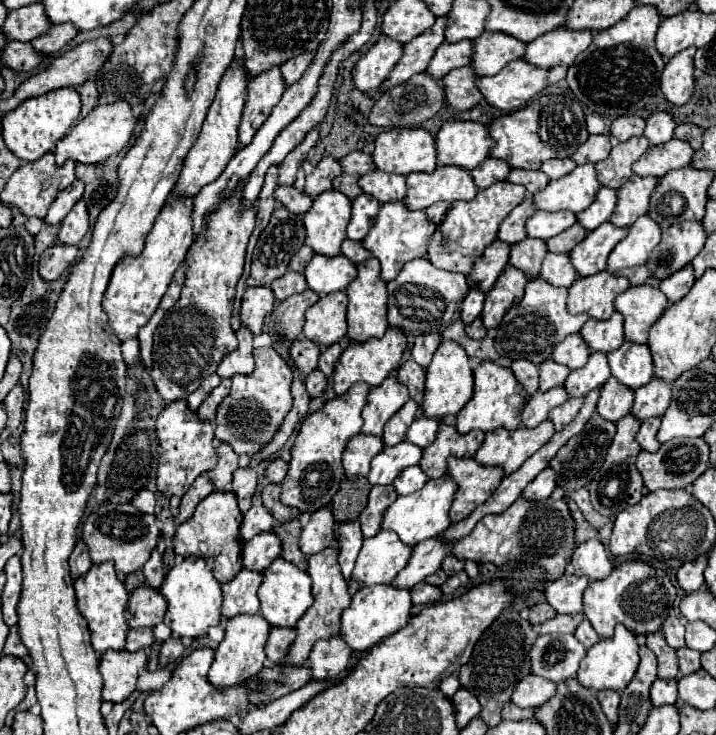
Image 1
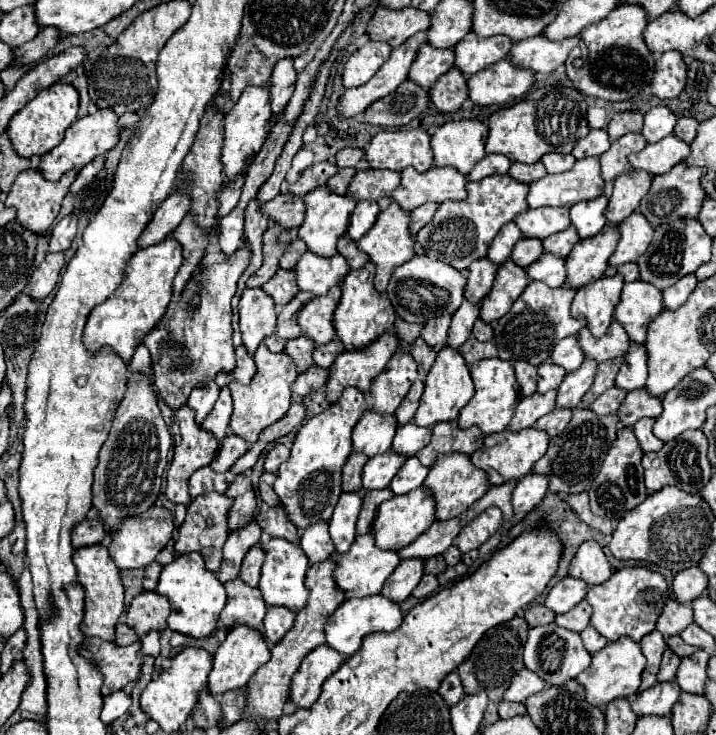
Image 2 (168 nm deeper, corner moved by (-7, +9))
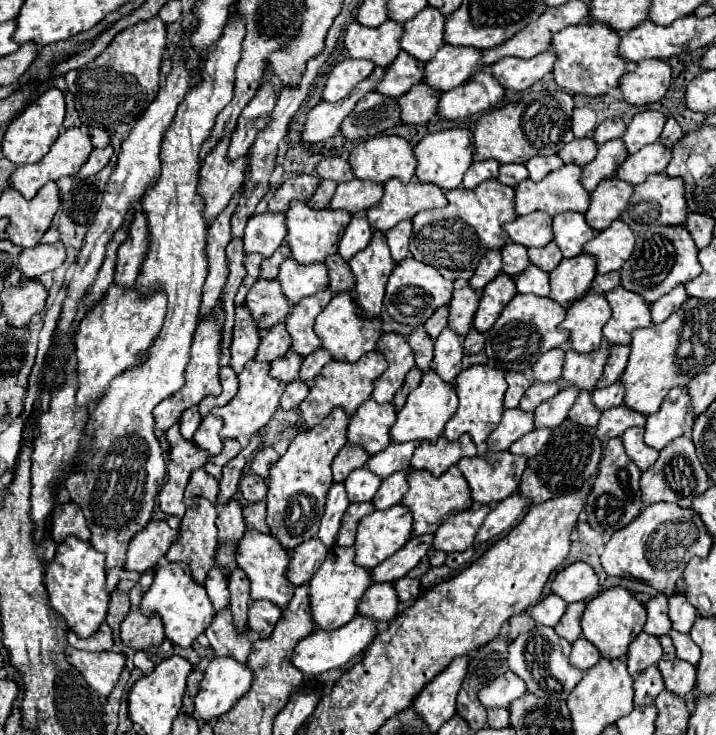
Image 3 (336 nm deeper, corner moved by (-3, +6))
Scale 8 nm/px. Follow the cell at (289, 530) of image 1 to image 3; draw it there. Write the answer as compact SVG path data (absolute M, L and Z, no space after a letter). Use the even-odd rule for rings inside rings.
M259 501L255 505L247 505L243 509L243 517L245 517L245 523L247 527L253 527L261 533L269 533L269 527L267 527L267 511L265 511L265 501Z

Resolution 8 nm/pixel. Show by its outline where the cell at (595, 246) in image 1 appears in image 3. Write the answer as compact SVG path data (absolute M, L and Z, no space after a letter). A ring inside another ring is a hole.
M589 253L563 259L553 271L551 271L551 293L549 297L561 303L563 307L569 307L575 299L581 299L589 289L591 281L597 275L597 259Z

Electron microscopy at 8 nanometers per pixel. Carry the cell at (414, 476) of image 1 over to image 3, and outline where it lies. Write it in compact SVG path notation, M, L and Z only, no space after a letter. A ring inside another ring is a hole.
M397 471L395 475L389 475L389 477L381 483L379 491L375 493L373 503L375 503L377 509L387 509L387 507L391 507L391 505L397 505L397 503L401 503L401 499L403 499L403 495L407 493L407 489L409 489L407 471Z

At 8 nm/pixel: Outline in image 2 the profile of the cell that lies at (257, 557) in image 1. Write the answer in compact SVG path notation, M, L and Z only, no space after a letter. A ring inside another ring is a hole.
M253 546L253 548L247 552L247 556L245 556L245 560L243 560L243 566L241 566L241 574L239 574L239 578L241 578L245 584L249 584L249 586L253 586L253 588L257 586L259 576L261 576L263 558L265 558L265 552L261 552L259 546Z

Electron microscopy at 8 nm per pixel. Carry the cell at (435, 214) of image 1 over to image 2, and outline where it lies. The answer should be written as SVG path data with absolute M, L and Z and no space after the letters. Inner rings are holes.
M429 202L429 204L423 204L423 206L419 206L419 208L415 208L415 210L411 210L411 224L409 224L409 232L411 232L411 236L415 238L417 236L417 232L433 218L433 214L435 214L435 210L437 210L437 204L433 204L433 202Z

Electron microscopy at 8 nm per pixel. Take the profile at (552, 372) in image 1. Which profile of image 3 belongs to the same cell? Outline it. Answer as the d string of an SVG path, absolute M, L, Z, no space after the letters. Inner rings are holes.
M533 381L533 385L525 391L523 399L521 399L521 409L523 411L535 411L539 403L551 399L553 395L557 395L557 391L561 389L559 383L543 383L543 381Z

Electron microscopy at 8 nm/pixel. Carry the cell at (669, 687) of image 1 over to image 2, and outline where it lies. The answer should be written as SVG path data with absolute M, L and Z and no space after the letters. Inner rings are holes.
M659 682L653 688L641 692L631 702L631 710L641 716L671 716L671 708L679 698L679 686L671 682Z

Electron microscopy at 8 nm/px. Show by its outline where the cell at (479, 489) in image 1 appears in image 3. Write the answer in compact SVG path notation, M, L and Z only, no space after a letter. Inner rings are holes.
M449 467L447 473L441 477L435 477L431 471L425 469L411 469L409 471L409 491L403 497L403 505L407 505L413 513L413 535L433 533L443 523L445 515L455 515L459 511L471 509L471 487L463 479L459 467Z

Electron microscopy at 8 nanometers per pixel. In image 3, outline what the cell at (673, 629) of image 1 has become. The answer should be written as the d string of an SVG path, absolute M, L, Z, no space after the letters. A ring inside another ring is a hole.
M661 593L653 599L649 599L645 603L647 607L647 623L643 627L645 633L649 635L655 635L655 637L661 637L661 635L667 635L671 631L671 619L667 615L669 611L669 605L667 605L667 597Z

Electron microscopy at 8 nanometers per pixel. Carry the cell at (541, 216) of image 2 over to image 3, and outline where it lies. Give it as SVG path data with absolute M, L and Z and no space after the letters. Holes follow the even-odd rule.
M535 211L529 215L521 215L511 223L505 223L503 229L515 243L521 243L525 247L543 247L549 241L553 241L551 223L553 223L551 215Z

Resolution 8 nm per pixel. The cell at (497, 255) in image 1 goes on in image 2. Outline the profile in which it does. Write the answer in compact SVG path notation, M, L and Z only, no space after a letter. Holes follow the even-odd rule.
M487 258L475 260L475 264L471 264L467 274L465 300L475 300L475 304L479 304L489 294L495 280L495 272L497 272L497 266Z

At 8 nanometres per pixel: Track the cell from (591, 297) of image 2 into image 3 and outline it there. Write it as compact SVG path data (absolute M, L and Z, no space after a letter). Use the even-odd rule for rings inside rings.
M589 291L585 297L571 303L567 317L561 323L563 329L571 333L569 345L579 353L597 349L603 343L601 329L611 317L611 307L603 293Z

